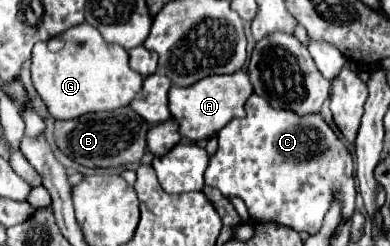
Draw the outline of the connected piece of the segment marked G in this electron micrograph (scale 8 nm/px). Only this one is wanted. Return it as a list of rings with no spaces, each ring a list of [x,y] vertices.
[[[84,22],[62,32],[58,40],[62,40],[58,50],[50,50],[48,42],[38,42],[34,46],[30,66],[34,88],[56,120],[70,120],[86,112],[122,108],[128,106],[140,92],[142,76],[130,70],[126,50],[118,44],[108,44],[94,26]]]

